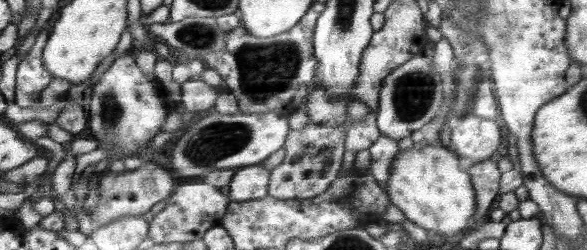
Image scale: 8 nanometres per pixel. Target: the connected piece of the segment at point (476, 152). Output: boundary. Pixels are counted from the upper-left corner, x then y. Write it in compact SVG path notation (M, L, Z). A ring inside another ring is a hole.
M469 112L459 115L451 128L450 147L469 163L489 159L501 143L501 129L495 119Z

